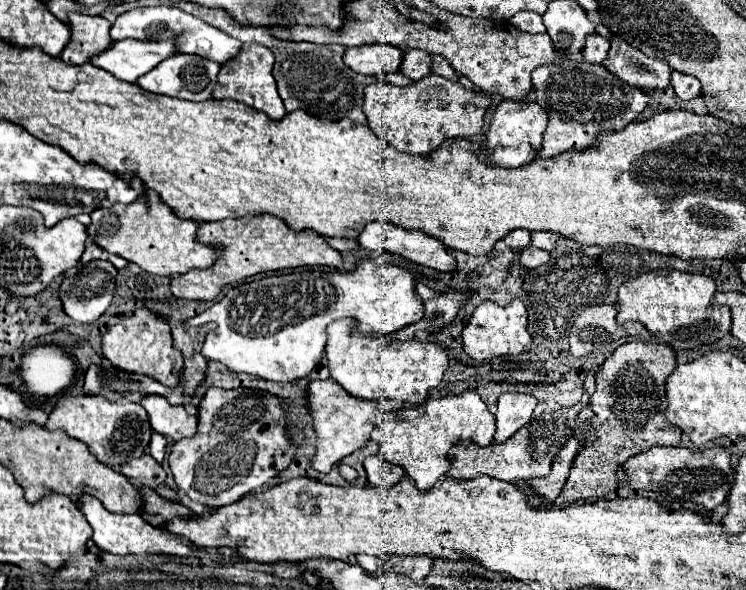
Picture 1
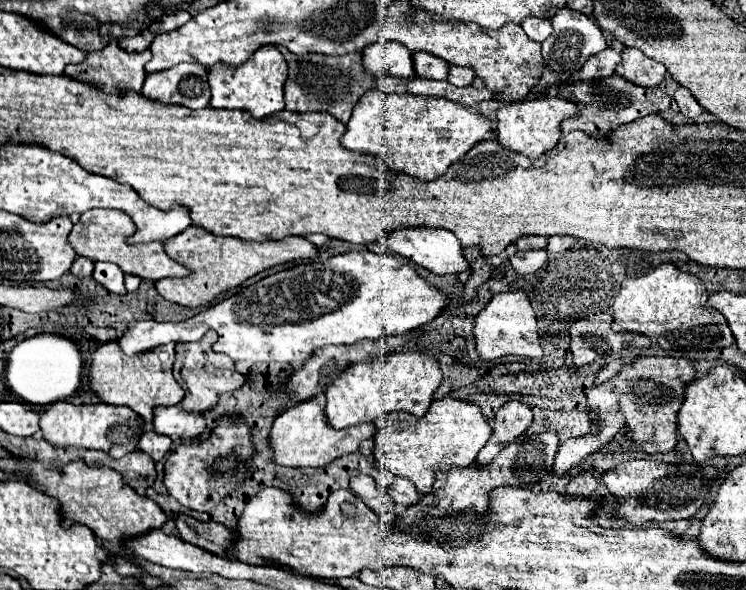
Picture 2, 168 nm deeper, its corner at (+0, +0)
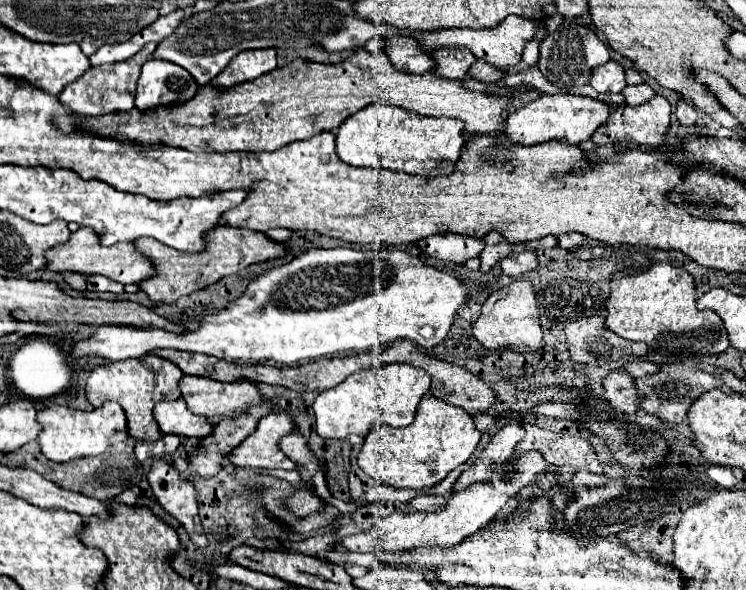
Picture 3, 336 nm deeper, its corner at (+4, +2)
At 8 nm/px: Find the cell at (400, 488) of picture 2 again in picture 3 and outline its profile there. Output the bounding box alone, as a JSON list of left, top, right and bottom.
[409,495,445,513]

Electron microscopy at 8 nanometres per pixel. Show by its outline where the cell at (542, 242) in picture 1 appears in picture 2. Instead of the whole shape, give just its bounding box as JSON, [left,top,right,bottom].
[545,235,575,253]

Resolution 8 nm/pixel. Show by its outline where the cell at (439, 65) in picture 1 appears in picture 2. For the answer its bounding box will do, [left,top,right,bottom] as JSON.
[447,65,473,87]

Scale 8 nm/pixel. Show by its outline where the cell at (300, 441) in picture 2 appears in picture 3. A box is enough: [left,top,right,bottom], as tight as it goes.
[227,411,295,469]

